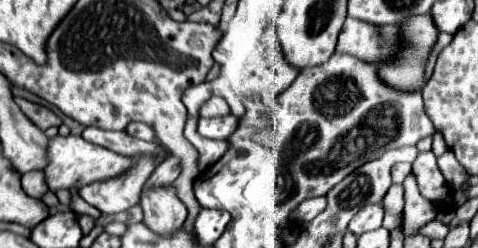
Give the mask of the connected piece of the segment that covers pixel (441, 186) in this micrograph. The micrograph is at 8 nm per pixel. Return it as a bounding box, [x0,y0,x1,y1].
[412,151,452,208]

